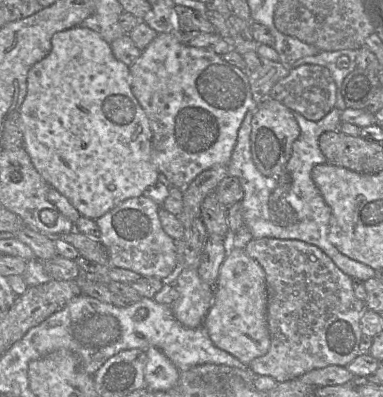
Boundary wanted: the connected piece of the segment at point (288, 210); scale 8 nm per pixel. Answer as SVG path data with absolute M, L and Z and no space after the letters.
M284 172L278 177L278 186L269 198L269 218L278 226L289 226L297 222L297 213L287 201L291 186L292 177Z

